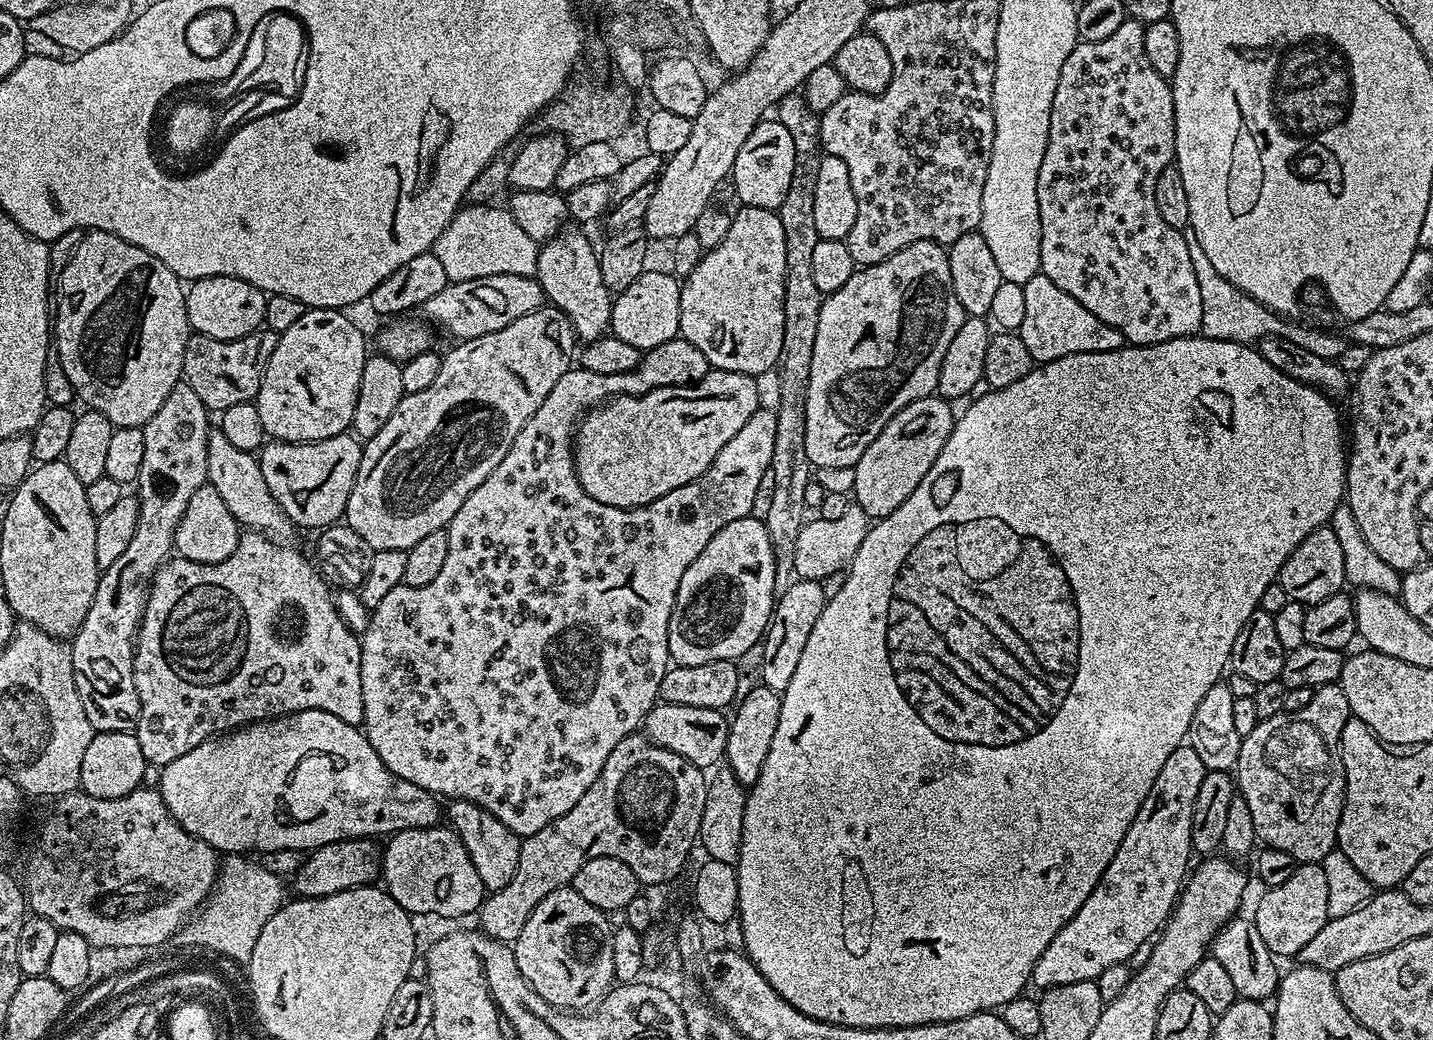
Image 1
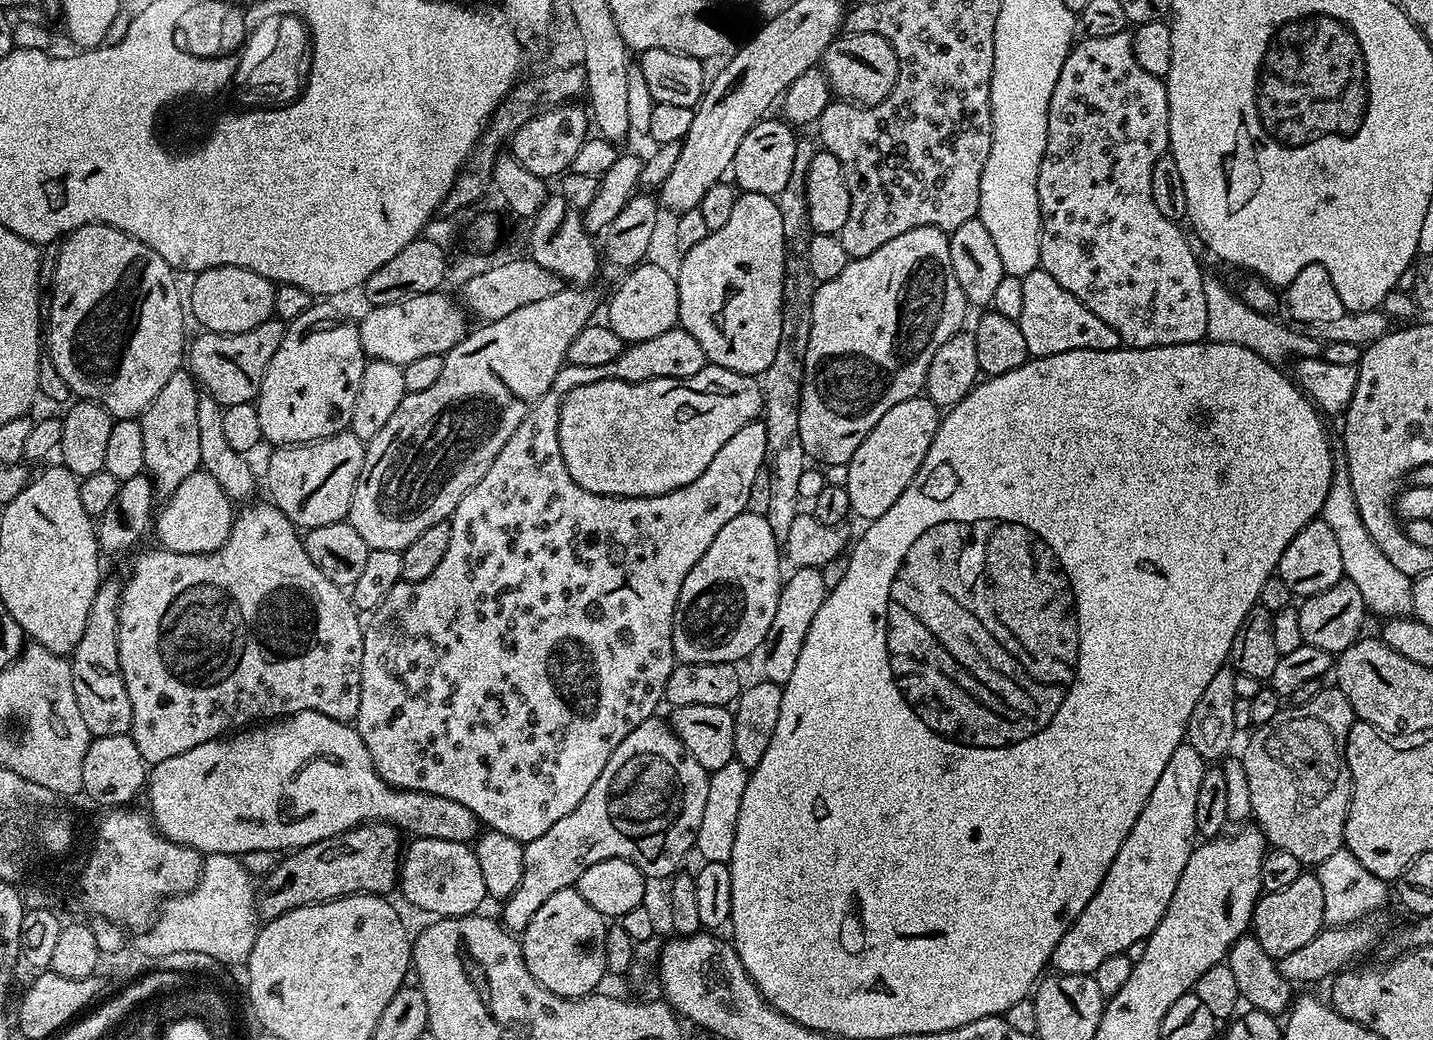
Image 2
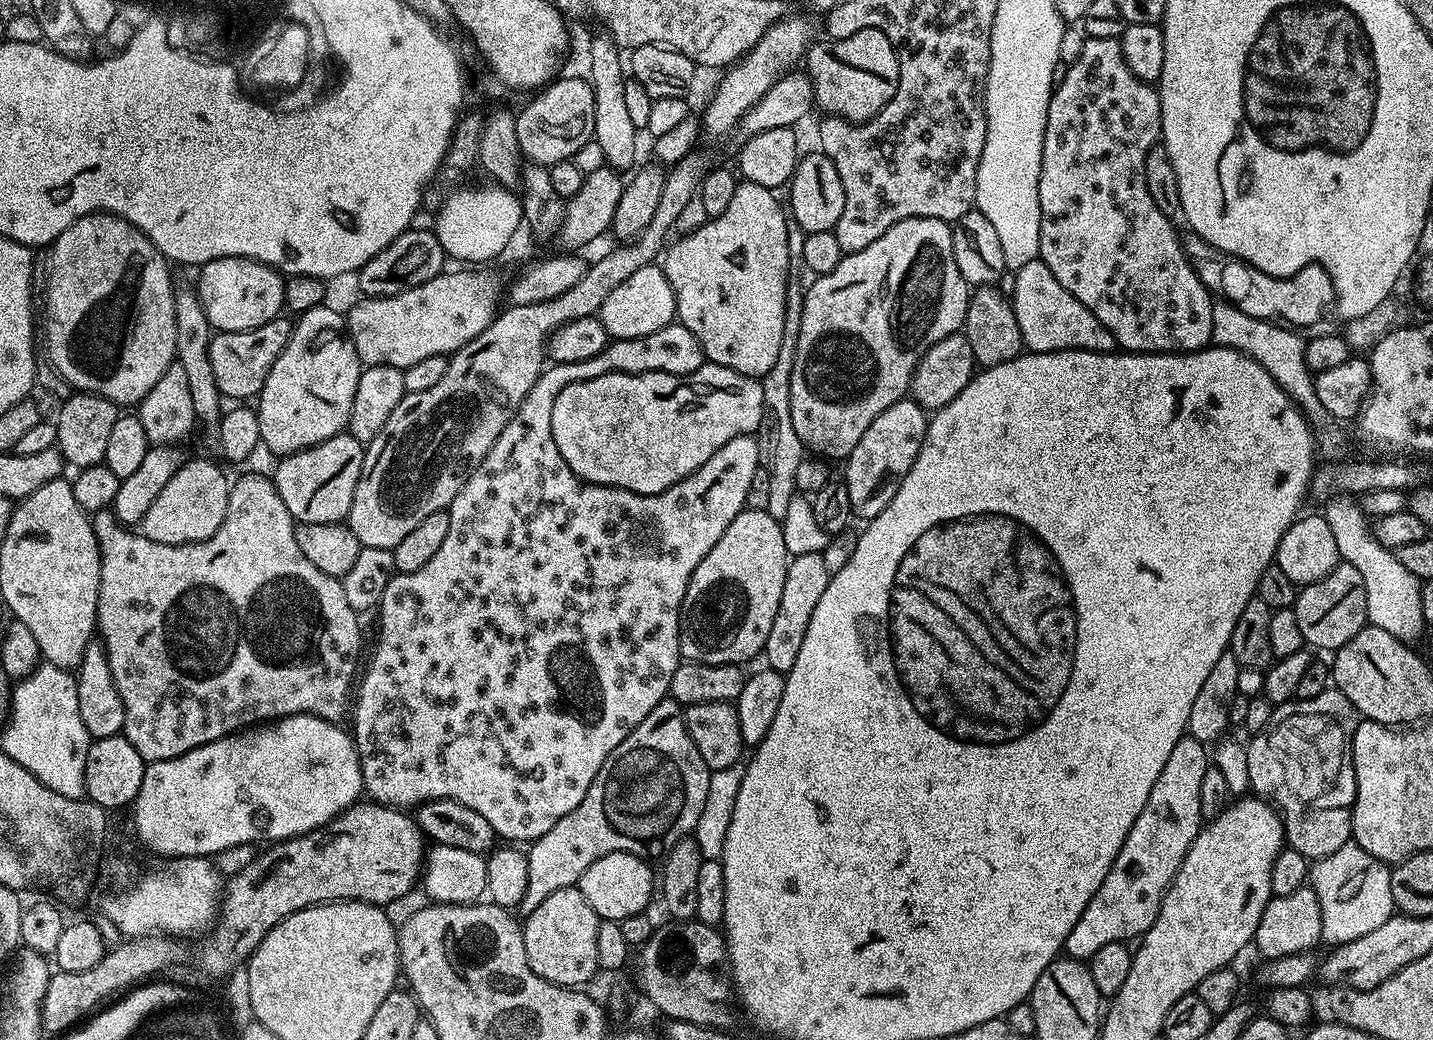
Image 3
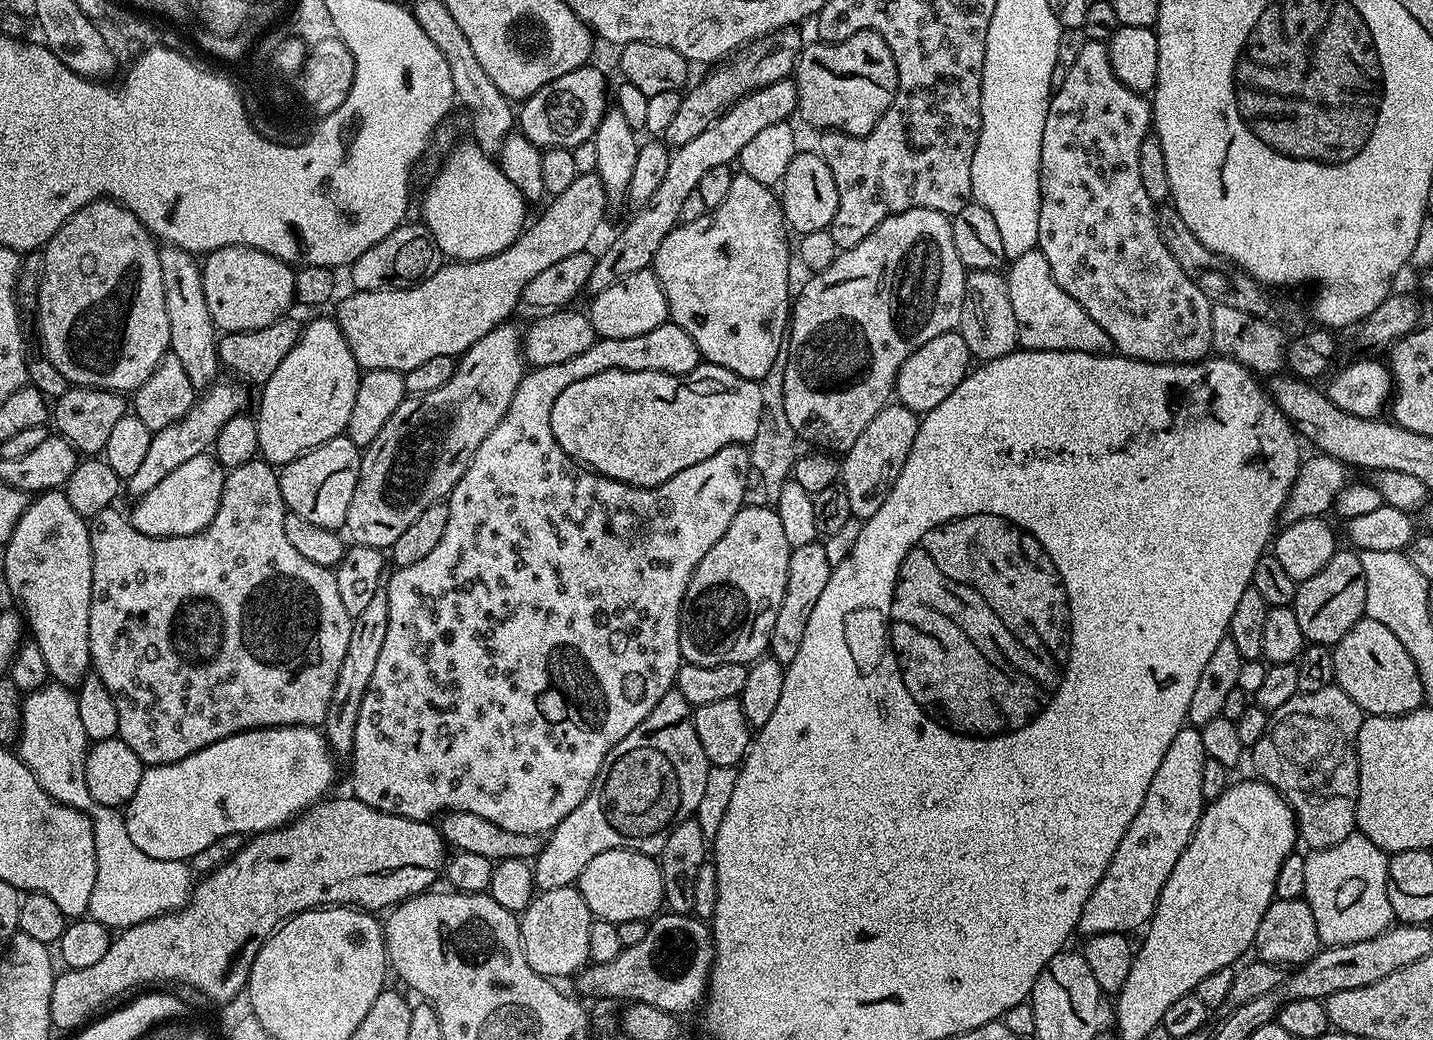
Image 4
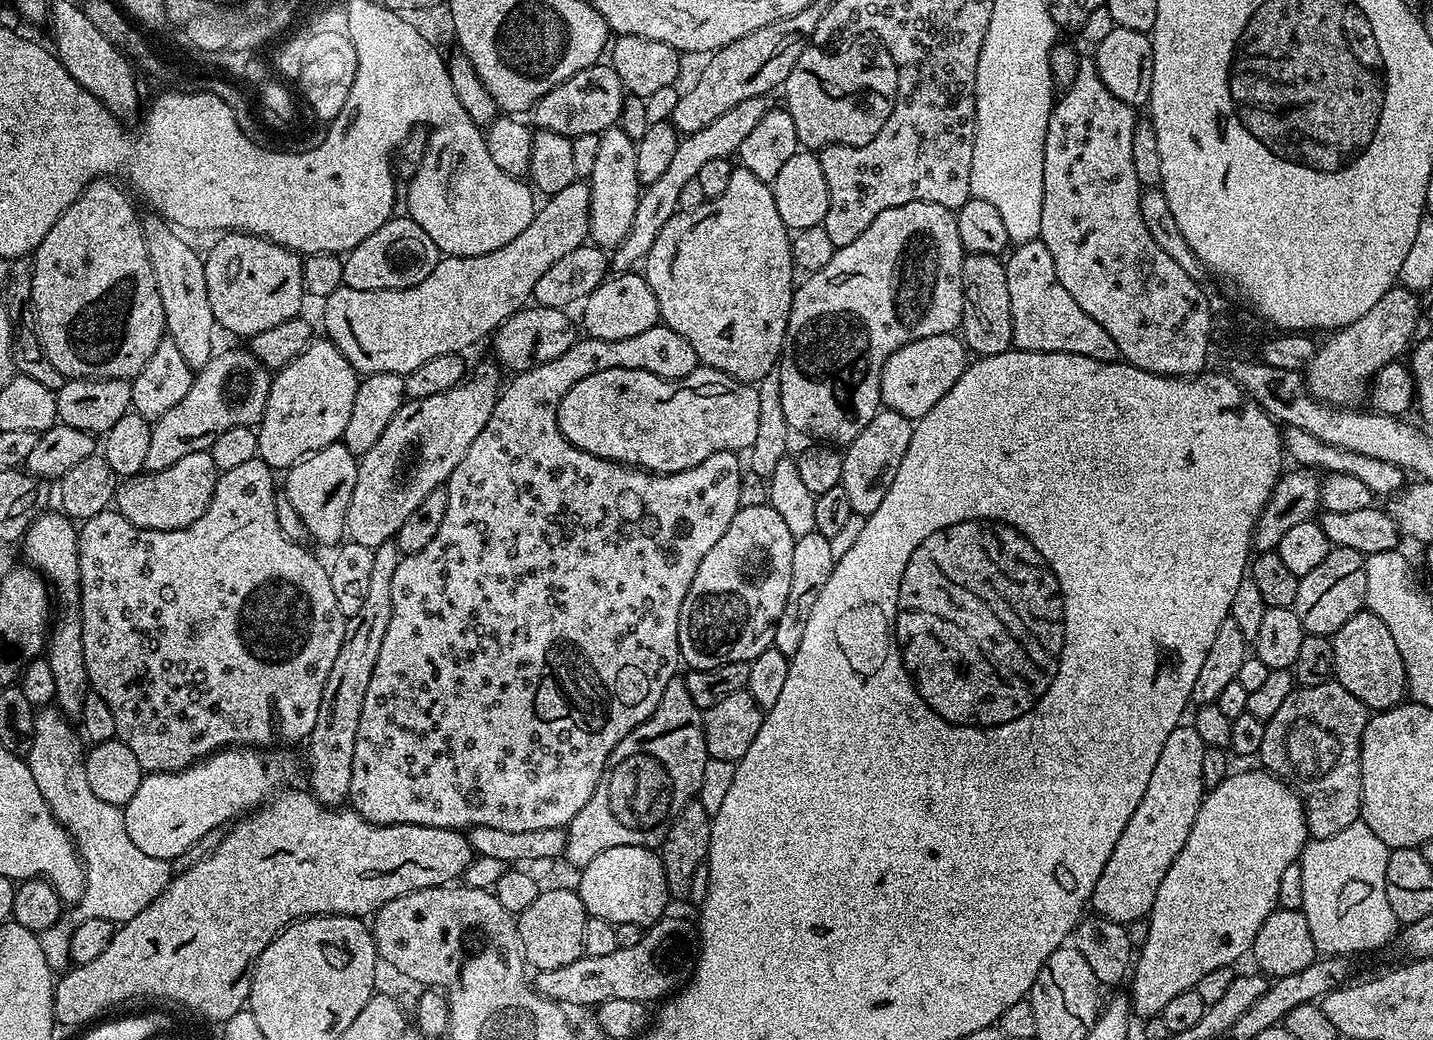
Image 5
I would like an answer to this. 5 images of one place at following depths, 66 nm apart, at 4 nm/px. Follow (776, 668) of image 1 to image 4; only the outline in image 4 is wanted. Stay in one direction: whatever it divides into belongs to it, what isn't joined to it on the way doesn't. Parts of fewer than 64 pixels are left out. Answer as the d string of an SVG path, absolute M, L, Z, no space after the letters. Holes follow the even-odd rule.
M817 542L792 549L790 570L786 578L786 594L782 598L782 606L778 606L778 618L774 618L774 630L768 643L771 659L777 660L779 664L787 666L794 662L802 646L802 638L806 634L806 622L810 622L810 614L814 611L822 590L826 590L826 582L830 582L833 567L826 558L823 543Z

